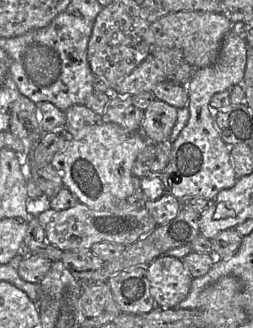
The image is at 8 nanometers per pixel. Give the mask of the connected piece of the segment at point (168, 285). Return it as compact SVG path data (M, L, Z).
M166 255L147 265L147 279L156 305L163 309L176 308L187 297L192 281L183 260Z

